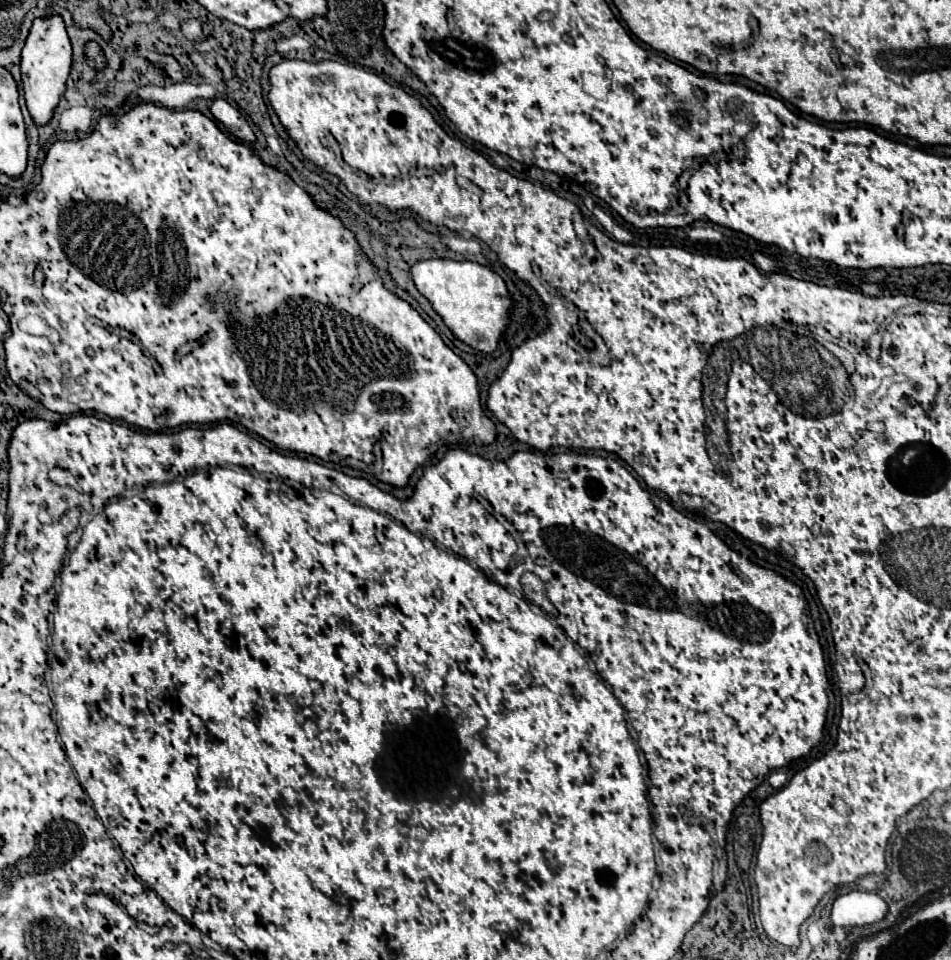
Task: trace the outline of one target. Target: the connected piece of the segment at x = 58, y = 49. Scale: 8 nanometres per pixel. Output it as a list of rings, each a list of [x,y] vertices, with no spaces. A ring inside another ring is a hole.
[[[54,13],[48,17],[34,19],[22,49],[22,87],[28,111],[38,125],[50,121],[54,107],[58,105],[64,93],[64,83],[68,79],[70,65],[72,65],[72,47],[62,17]]]

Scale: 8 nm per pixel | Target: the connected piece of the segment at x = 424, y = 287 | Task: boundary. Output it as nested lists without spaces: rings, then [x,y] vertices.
[[[428,259],[420,261],[410,269],[410,277],[414,279],[418,291],[428,297],[434,309],[442,315],[446,327],[470,347],[492,353],[498,347],[502,333],[510,325],[512,297],[506,289],[504,279],[474,261],[452,261],[452,259]]]

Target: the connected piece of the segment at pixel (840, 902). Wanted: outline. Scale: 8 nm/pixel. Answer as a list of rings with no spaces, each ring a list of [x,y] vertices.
[[[850,891],[840,895],[832,905],[832,923],[838,927],[862,927],[882,921],[888,913],[888,903],[870,891]]]

